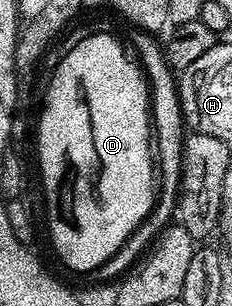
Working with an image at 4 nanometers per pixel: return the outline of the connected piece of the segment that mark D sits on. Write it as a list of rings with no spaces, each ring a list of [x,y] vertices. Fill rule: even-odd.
[[[89,35],[81,39],[61,59],[61,64],[53,71],[49,79],[49,88],[45,91],[45,108],[41,111],[41,120],[36,120],[37,159],[41,162],[41,183],[45,186],[45,207],[49,210],[49,239],[57,250],[57,255],[73,271],[92,273],[107,257],[114,255],[127,237],[149,216],[149,210],[155,202],[155,151],[151,146],[151,88],[142,68],[131,58],[130,52],[113,35]]]

